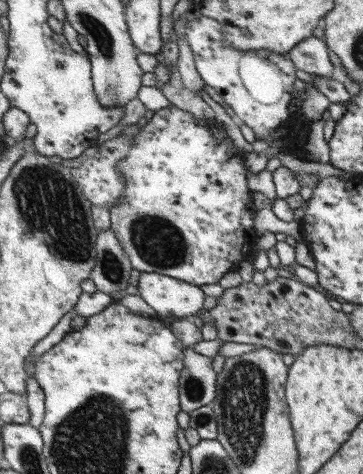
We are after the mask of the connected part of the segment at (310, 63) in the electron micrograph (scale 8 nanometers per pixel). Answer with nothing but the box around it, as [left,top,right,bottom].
[288,36,334,79]

